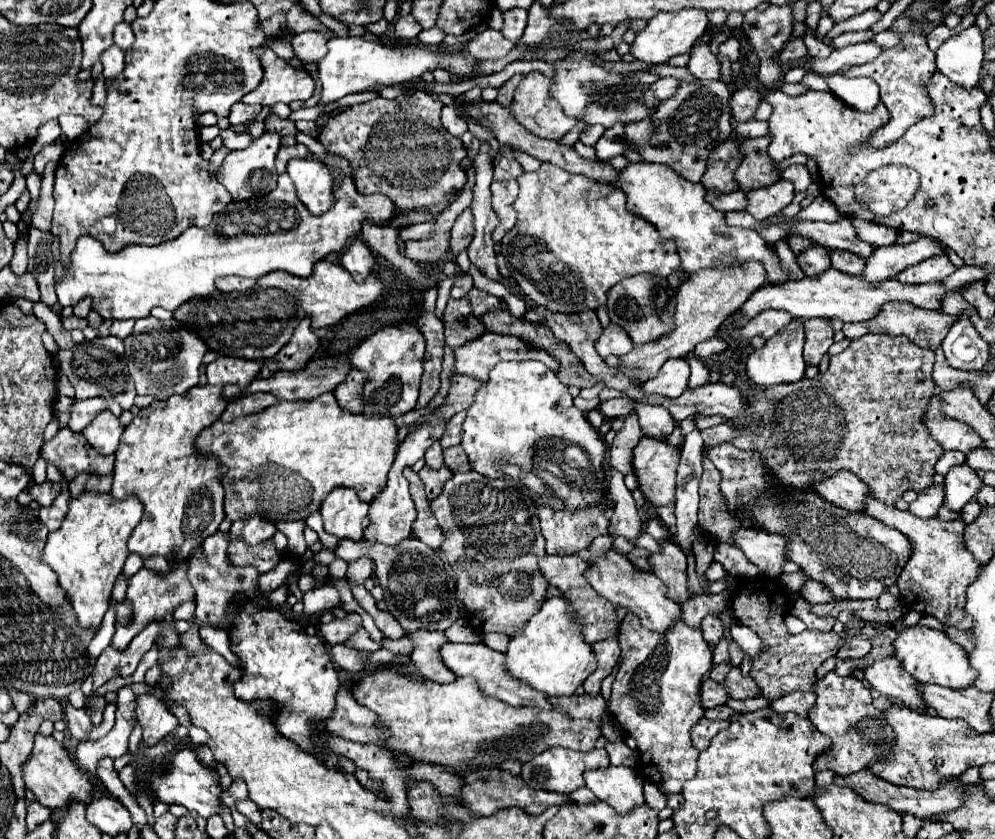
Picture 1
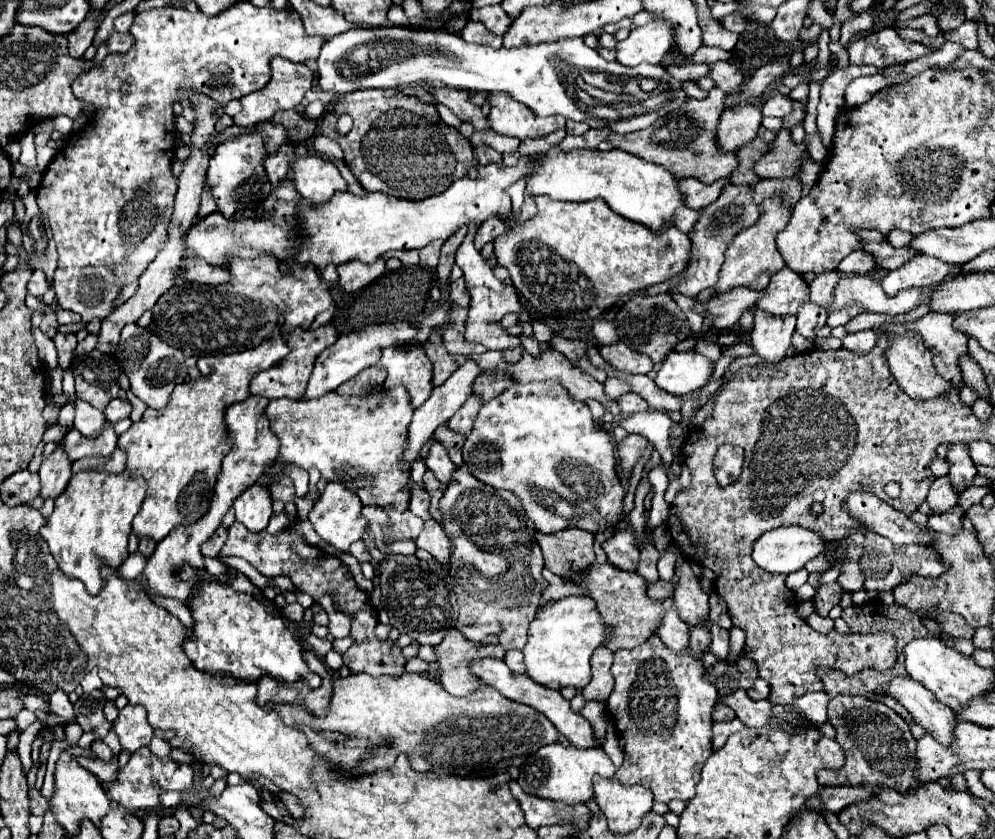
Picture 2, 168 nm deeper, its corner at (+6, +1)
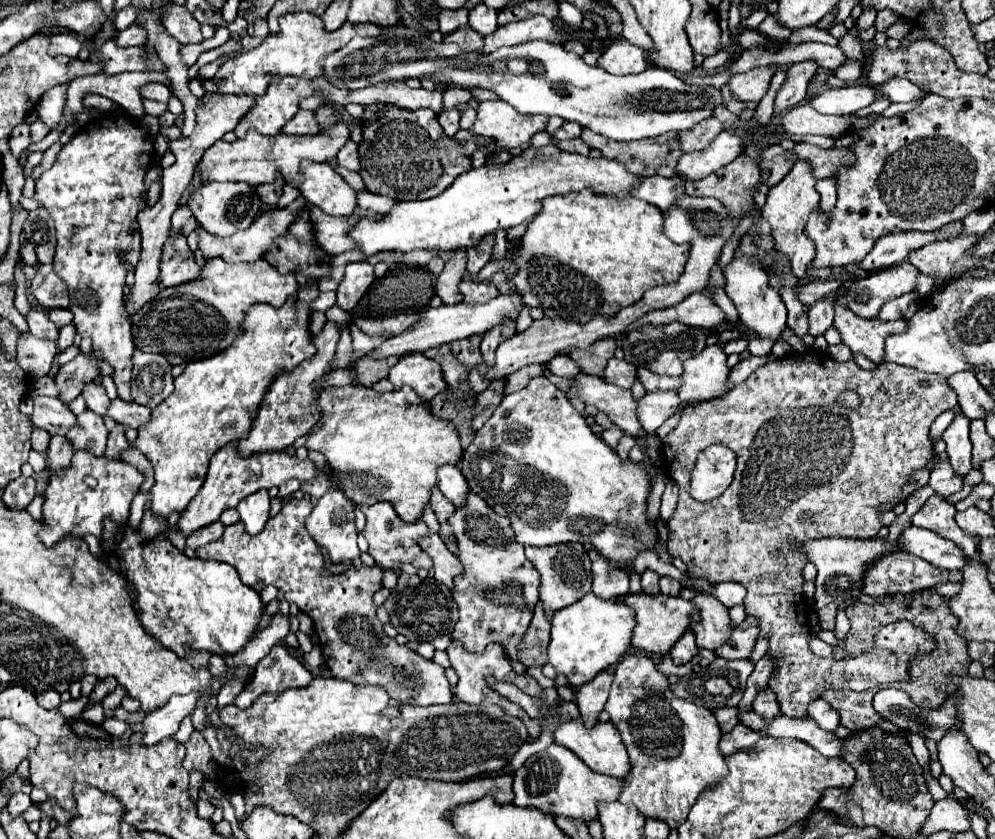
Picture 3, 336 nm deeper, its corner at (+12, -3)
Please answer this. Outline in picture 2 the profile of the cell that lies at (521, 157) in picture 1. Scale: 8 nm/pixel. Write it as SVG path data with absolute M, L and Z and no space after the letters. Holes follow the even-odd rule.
M473 132L471 136L471 144L487 144L491 148L495 148L501 154L513 154L519 148L519 140L517 138L509 138L509 136L499 136L495 132Z

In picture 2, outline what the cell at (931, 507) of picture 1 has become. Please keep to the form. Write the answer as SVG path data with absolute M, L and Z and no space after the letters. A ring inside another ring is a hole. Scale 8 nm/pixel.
M947 476L935 478L935 482L931 484L927 494L927 504L931 508L931 514L941 514L945 510L951 510L957 504L959 494L955 494L955 490L951 490L949 484L951 482Z

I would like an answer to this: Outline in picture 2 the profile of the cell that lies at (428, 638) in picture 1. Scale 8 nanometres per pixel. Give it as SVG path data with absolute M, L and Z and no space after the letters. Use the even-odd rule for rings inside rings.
M449 628L443 642L435 646L435 654L437 654L435 664L439 666L441 686L453 696L463 696L475 690L475 682L477 682L477 678L467 670L467 660L485 658L485 656L503 658L505 650L501 646L475 644L463 638L459 630Z

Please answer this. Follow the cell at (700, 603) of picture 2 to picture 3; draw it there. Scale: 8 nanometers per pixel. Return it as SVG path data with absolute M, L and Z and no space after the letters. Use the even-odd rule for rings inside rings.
M699 594L695 596L695 602L703 618L697 626L693 626L693 632L697 636L697 646L715 652L731 636L733 626L731 626L729 610L711 594Z

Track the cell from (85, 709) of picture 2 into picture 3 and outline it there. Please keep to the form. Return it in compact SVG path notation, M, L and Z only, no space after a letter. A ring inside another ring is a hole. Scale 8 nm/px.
M115 678L99 680L99 682L97 682L97 686L95 686L95 690L93 690L93 694L89 696L89 700L91 700L91 702L103 700L107 694L111 694L111 692L115 690L115 686L117 686L117 680L115 680Z

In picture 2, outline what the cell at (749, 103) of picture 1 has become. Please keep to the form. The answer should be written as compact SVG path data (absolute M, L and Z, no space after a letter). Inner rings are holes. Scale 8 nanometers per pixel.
M743 104L727 108L719 122L719 144L727 152L735 152L739 146L757 136L761 126L761 112L755 104Z

